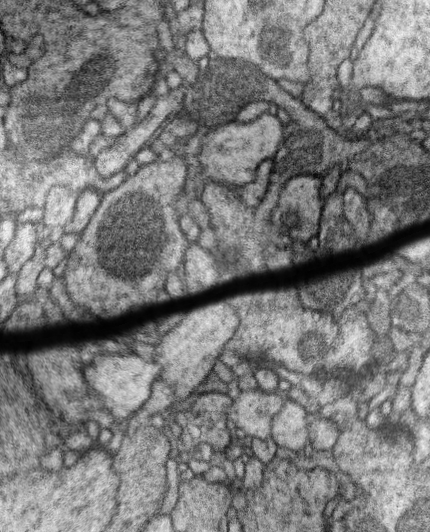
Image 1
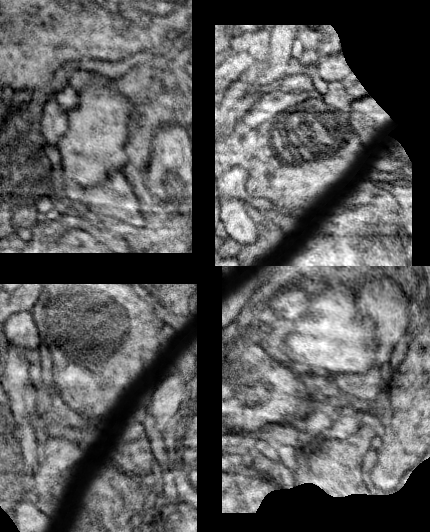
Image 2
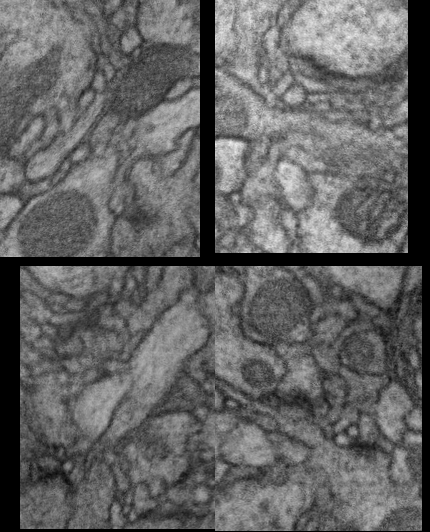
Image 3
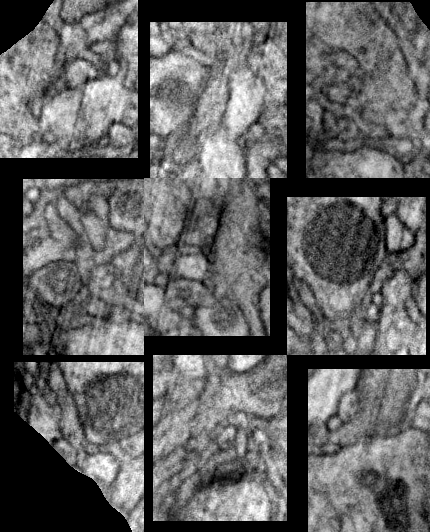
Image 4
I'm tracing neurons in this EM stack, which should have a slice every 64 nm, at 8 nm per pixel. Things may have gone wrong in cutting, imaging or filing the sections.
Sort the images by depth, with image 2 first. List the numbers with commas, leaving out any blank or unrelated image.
2, 4, 3, 1

